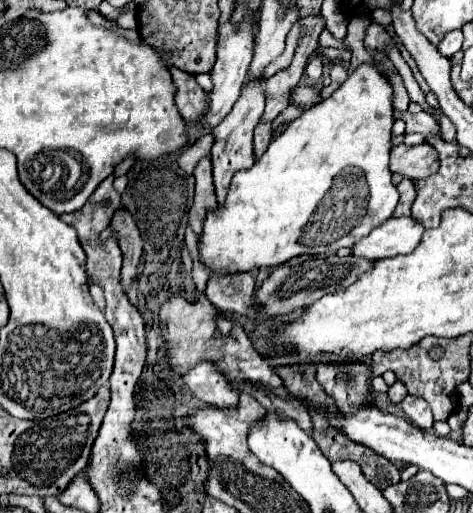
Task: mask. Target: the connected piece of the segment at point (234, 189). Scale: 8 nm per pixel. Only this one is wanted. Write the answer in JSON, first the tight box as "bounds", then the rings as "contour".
{"bounds":[198,65,400,275],"contour":[[[360,65],[336,93],[294,119],[250,169],[232,177],[226,203],[206,213],[198,241],[200,263],[216,275],[274,267],[294,257],[352,247],[352,243],[390,219],[400,197],[388,169],[394,125],[392,111],[392,87],[388,79],[372,65]]]}

